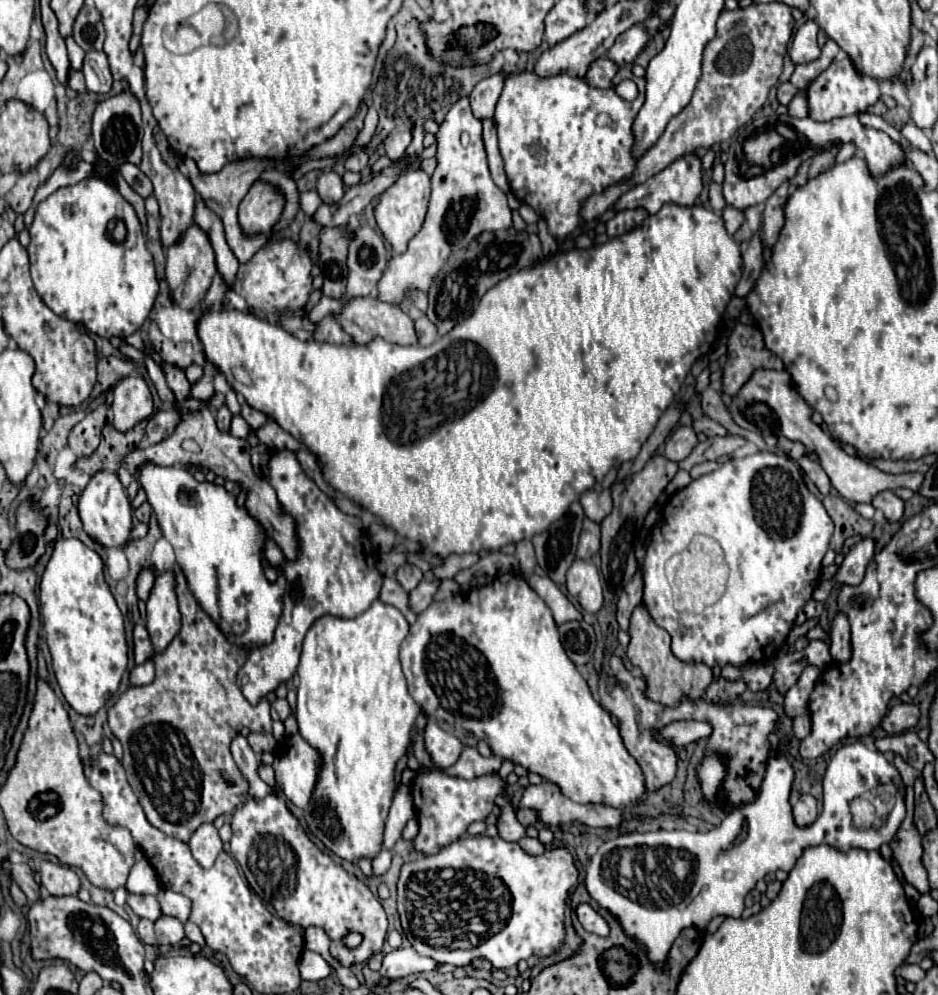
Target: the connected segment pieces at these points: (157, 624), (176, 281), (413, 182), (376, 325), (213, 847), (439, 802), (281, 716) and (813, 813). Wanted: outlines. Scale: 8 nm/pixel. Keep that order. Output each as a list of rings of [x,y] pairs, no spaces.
[[[172,571],[156,573],[156,583],[146,603],[146,629],[154,653],[162,653],[180,631],[180,611]]]
[[[190,225],[182,241],[166,251],[166,281],[174,303],[178,303],[186,311],[196,309],[202,303],[206,291],[210,289],[214,275],[216,275],[216,259],[210,239],[198,225]]]
[[[414,169],[410,173],[406,173],[404,177],[400,177],[396,181],[396,185],[388,187],[378,205],[376,205],[376,221],[378,221],[378,227],[384,235],[384,239],[392,245],[392,251],[396,255],[404,253],[408,241],[420,231],[420,221],[424,221],[424,215],[427,213],[428,203],[430,199],[430,177],[420,171],[420,169]]]
[[[376,295],[350,297],[344,303],[344,307],[338,313],[334,313],[334,319],[360,345],[366,345],[374,337],[382,337],[382,339],[386,339],[390,343],[398,343],[398,345],[416,345],[418,343],[412,319],[398,305],[388,305],[388,303],[380,301]]]
[[[204,823],[200,825],[190,841],[188,841],[190,849],[192,849],[192,857],[204,867],[204,869],[210,869],[218,857],[218,853],[222,851],[222,841],[220,841],[220,835],[216,831],[216,827],[212,823]]]
[[[418,771],[412,783],[412,799],[416,817],[420,821],[418,837],[414,839],[416,851],[424,855],[434,855],[448,843],[456,841],[466,833],[468,825],[474,821],[484,821],[494,809],[494,799],[506,791],[506,781],[496,775],[482,775],[476,779],[448,777],[442,771]]]
[[[276,699],[272,703],[272,719],[274,721],[284,721],[290,715],[290,705],[286,699]]]
[[[802,795],[794,805],[794,819],[796,825],[804,827],[810,825],[818,817],[818,801],[812,795]]]

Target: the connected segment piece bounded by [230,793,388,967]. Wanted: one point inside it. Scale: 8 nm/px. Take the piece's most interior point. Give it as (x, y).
(306, 888)

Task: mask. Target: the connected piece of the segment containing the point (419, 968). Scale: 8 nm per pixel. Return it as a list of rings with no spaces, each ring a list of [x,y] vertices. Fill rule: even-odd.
[[[394,949],[388,955],[384,955],[380,975],[382,977],[408,977],[412,973],[422,973],[422,971],[434,971],[438,963],[430,957],[418,955],[414,949]]]

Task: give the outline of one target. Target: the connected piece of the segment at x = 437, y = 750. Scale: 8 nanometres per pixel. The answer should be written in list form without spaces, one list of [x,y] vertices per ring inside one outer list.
[[[430,719],[426,723],[422,735],[424,735],[426,753],[432,757],[434,765],[450,767],[456,763],[456,759],[460,757],[460,751],[462,751],[462,743],[454,735],[442,731],[438,727],[438,723],[434,723]]]

